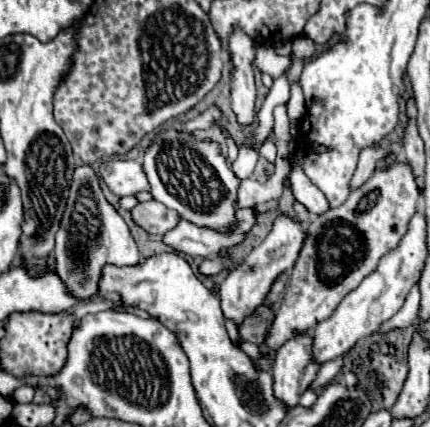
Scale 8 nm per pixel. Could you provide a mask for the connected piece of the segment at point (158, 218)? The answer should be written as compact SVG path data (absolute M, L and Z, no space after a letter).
M155 200L139 202L131 210L131 218L145 232L159 234L159 236L163 236L165 232L175 228L177 222L179 222L179 214L177 212L169 210L167 206L163 206L161 202L155 202Z

